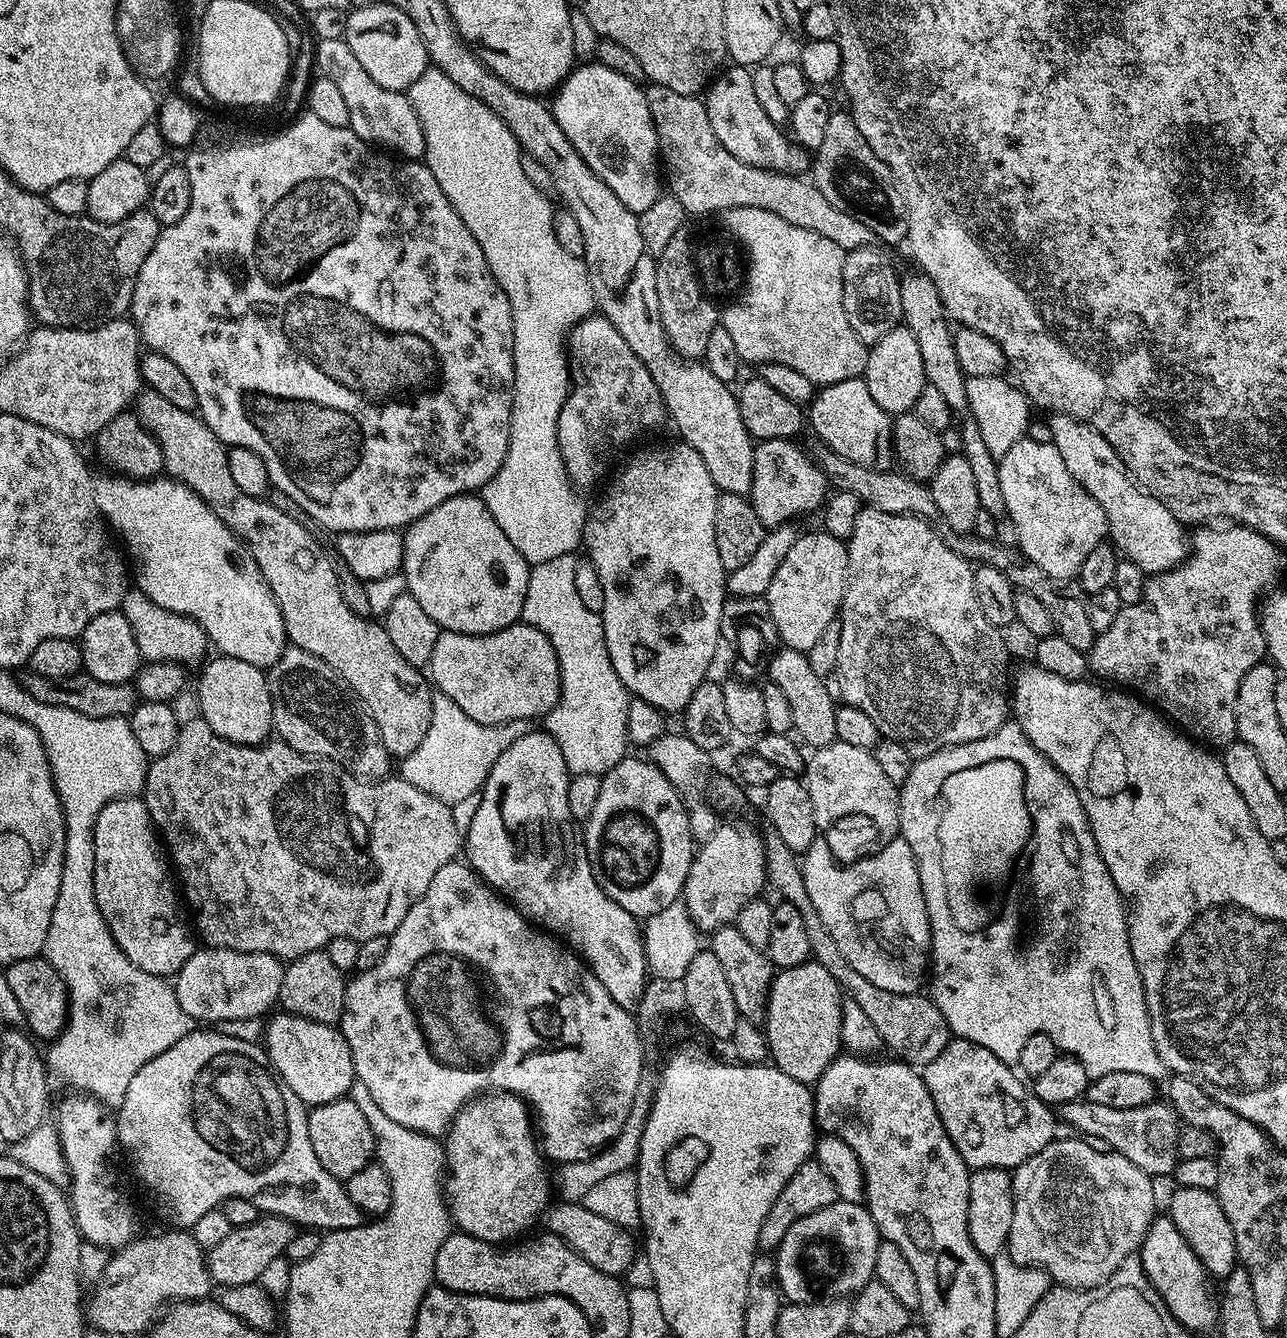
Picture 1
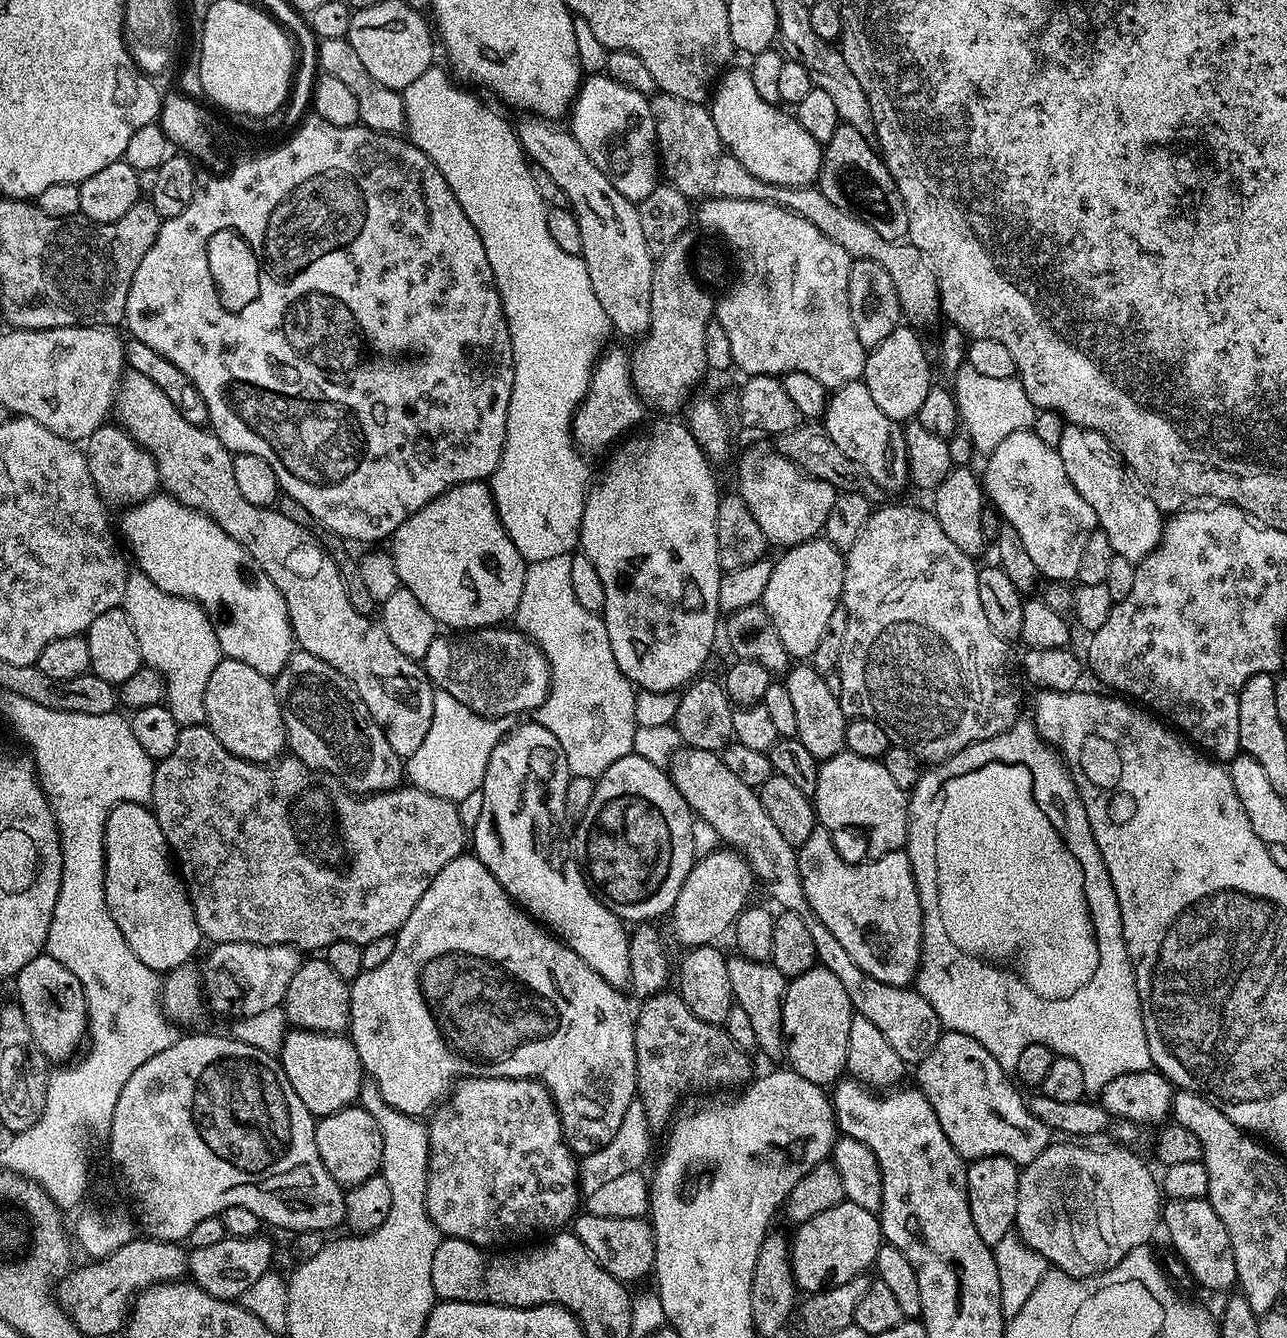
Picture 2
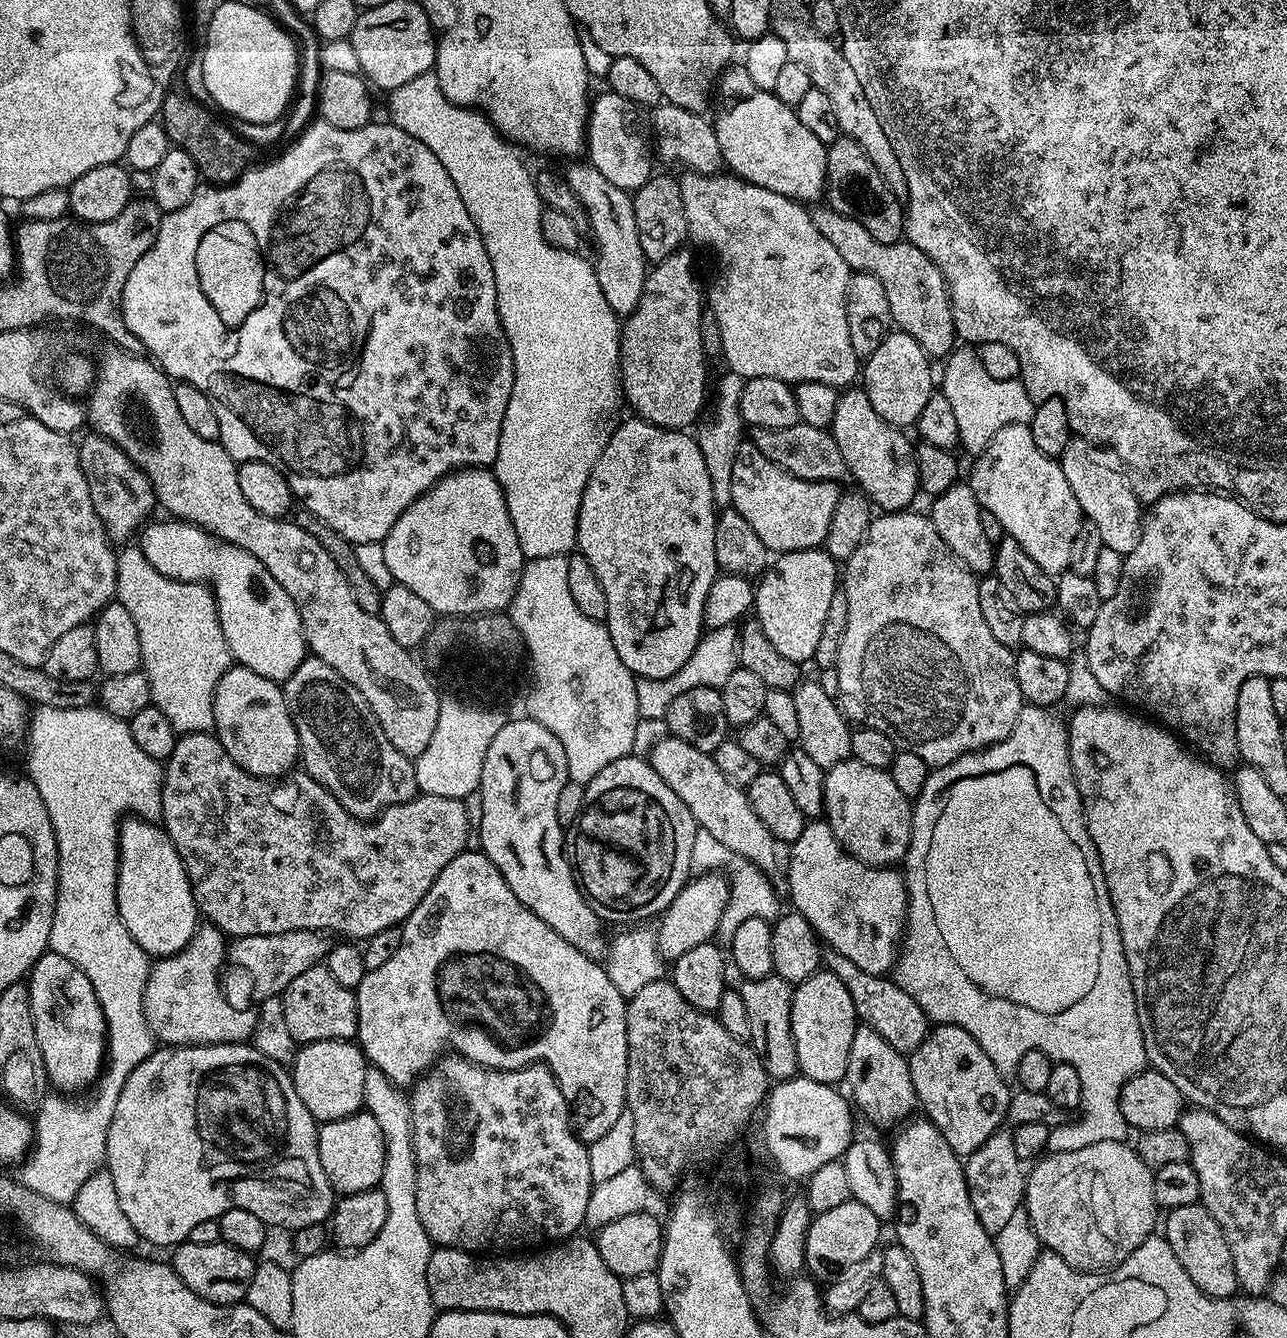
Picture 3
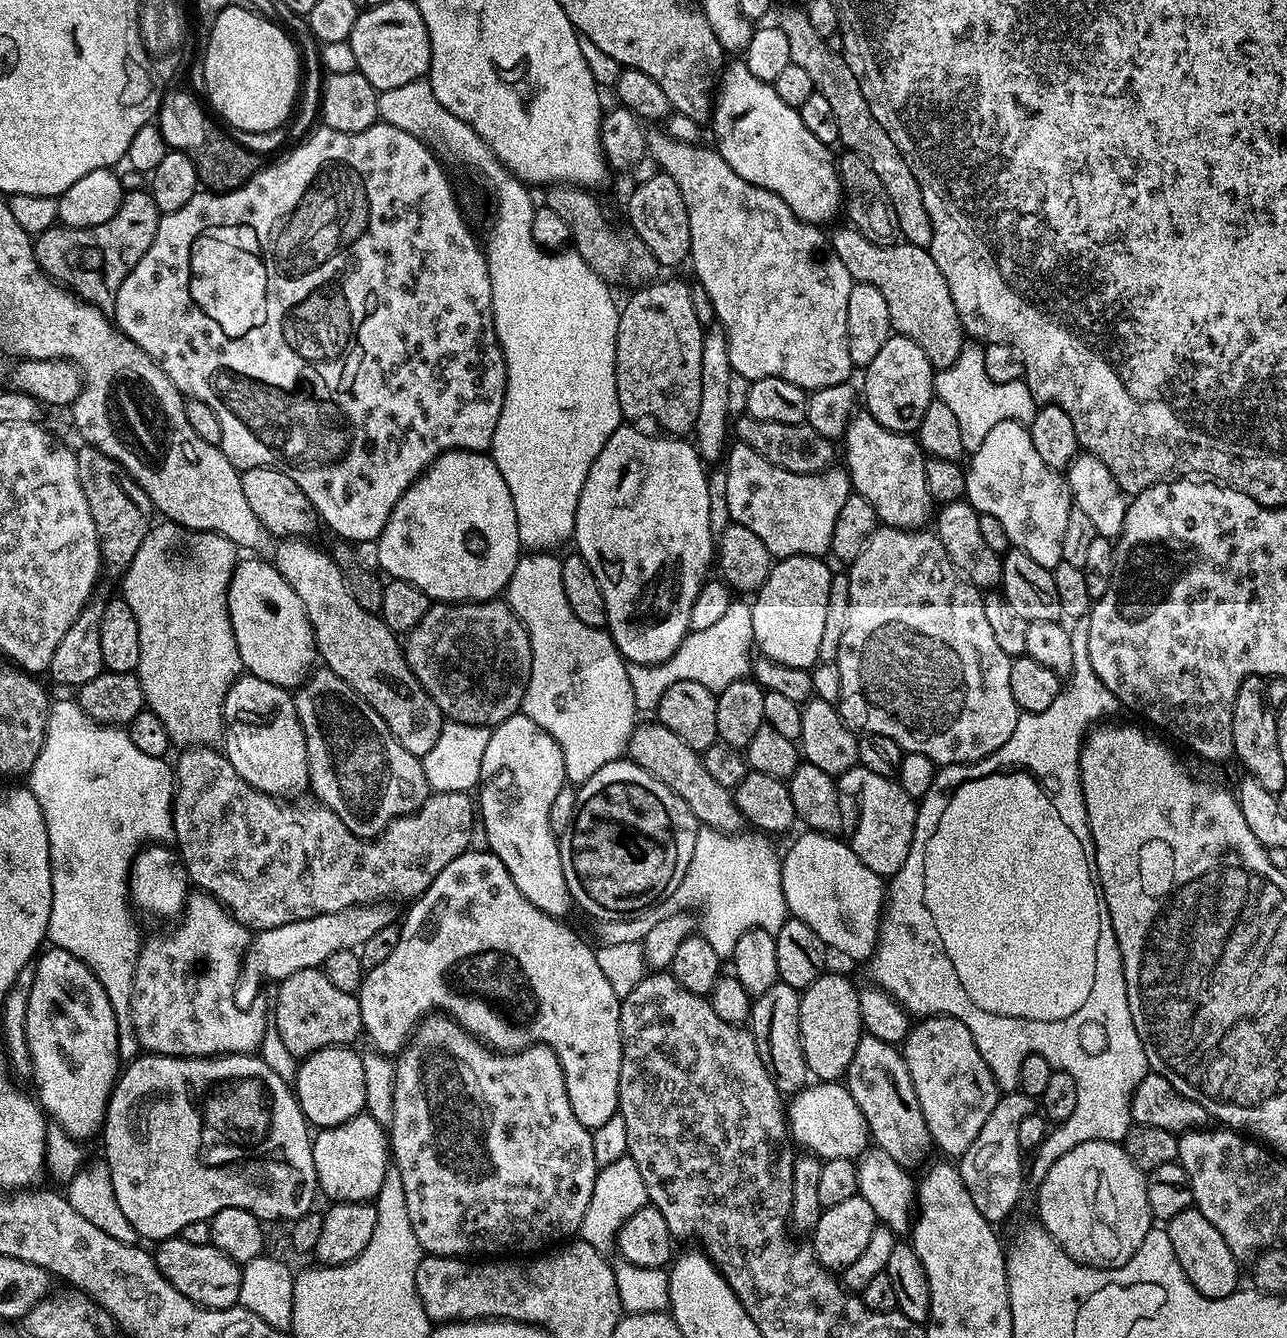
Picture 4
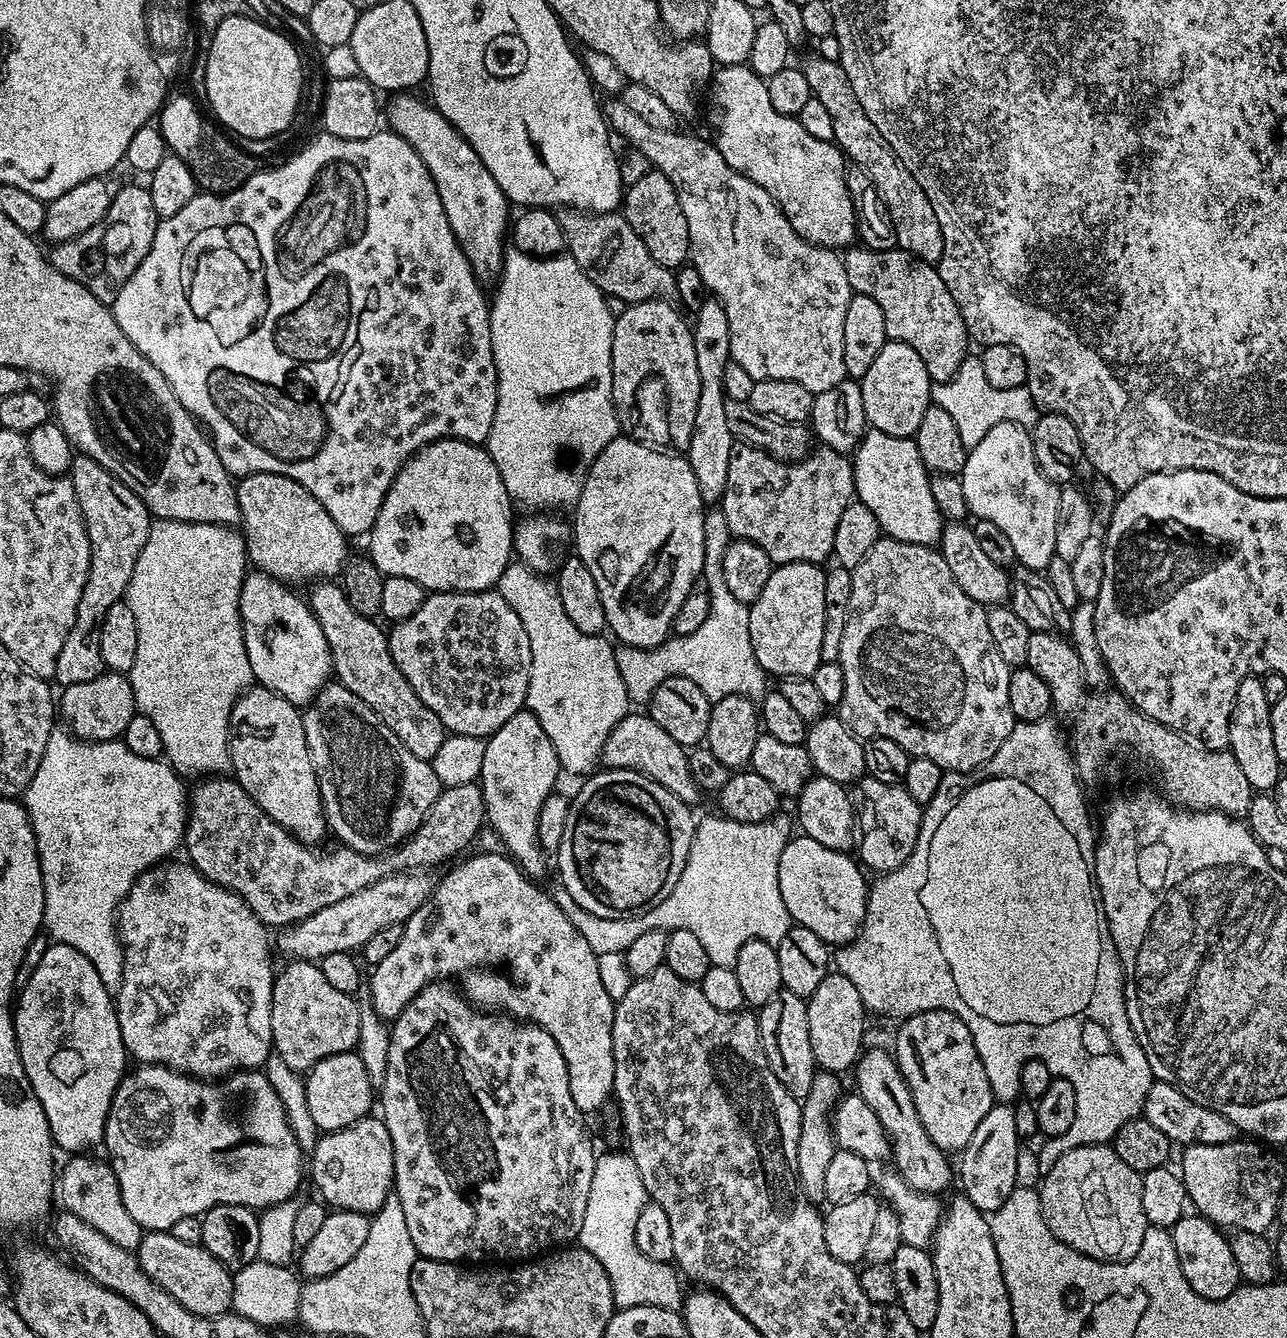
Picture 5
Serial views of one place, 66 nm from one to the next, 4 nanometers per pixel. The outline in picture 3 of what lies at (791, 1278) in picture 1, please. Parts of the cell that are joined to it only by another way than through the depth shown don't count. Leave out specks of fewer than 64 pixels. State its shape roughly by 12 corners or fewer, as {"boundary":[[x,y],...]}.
{"boundary":[[854,1199],[815,1213],[804,1262],[817,1281],[877,1251],[882,1221]]}

